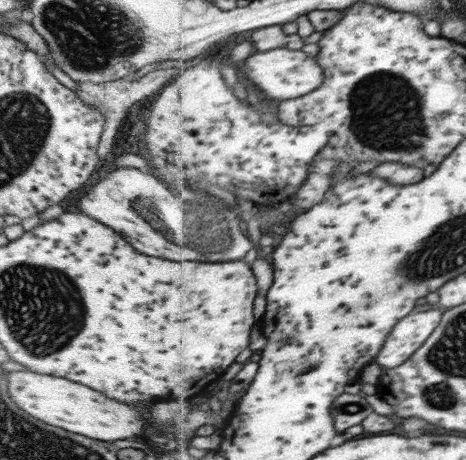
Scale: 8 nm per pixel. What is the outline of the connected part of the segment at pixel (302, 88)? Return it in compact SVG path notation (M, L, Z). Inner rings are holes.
M277 48L268 52L256 50L254 56L248 58L242 67L249 80L257 84L267 98L274 100L297 99L317 91L325 83L325 66L317 57L310 58L303 49Z

